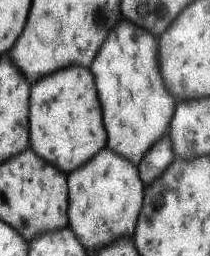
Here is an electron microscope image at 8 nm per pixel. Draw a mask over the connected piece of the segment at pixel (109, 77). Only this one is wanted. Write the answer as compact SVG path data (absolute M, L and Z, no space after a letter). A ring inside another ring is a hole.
M123 18L109 31L91 63L91 71L99 89L107 145L137 165L145 149L149 149L149 145L167 131L175 111L175 101L159 71L157 39L147 29L141 29L133 21Z

